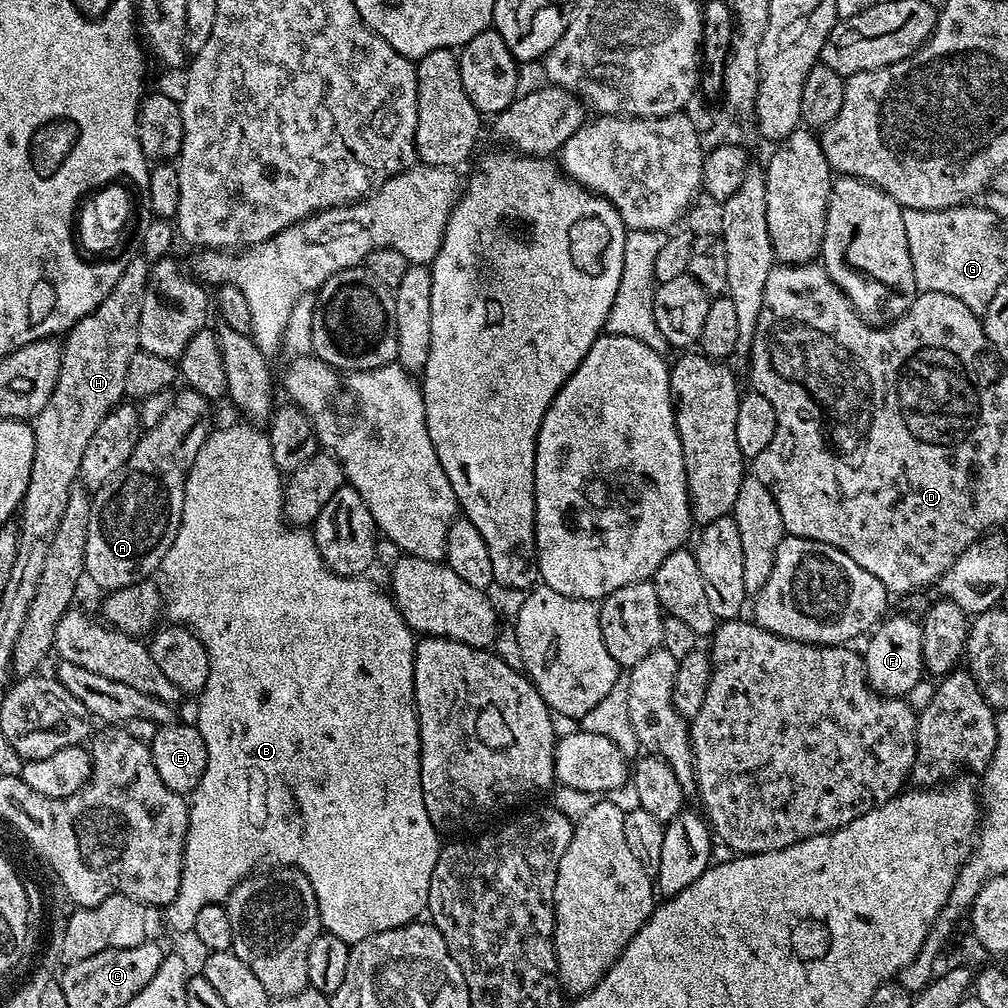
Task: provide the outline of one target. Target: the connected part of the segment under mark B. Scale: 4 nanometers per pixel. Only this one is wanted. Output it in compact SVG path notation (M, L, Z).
M248 422L232 424L229 428L217 427L206 438L202 450L198 450L198 458L194 458L194 466L188 471L186 486L184 487L184 505L182 506L182 522L178 526L178 534L174 534L174 542L170 550L166 550L166 558L160 563L159 571L164 572L163 583L166 585L166 616L169 616L171 623L176 626L187 626L195 632L196 637L204 643L204 648L208 651L208 661L210 662L210 674L206 678L206 686L203 692L199 693L200 705L196 708L196 720L194 727L202 734L202 742L206 742L206 774L202 774L202 782L190 793L190 803L188 805L188 833L184 843L184 865L182 866L182 882L180 890L176 895L176 901L167 905L166 924L176 932L191 933L194 926L194 918L198 918L198 910L202 906L211 904L224 904L230 893L234 891L237 884L246 877L253 875L261 867L263 860L277 860L275 863L280 866L297 868L306 878L310 878L310 886L314 886L314 894L318 898L318 910L320 911L320 923L323 931L334 934L342 938L348 945L357 944L362 938L370 938L372 932L381 932L391 928L401 928L403 924L411 924L417 919L419 912L423 913L428 907L428 891L430 890L430 878L434 874L434 866L438 862L438 854L442 847L441 833L430 822L430 814L426 814L426 802L422 798L422 774L420 773L420 723L416 717L416 699L414 698L414 658L416 657L417 637L411 628L402 618L402 614L397 610L391 595L379 592L368 578L358 576L339 576L334 574L322 562L322 554L316 545L316 537L307 527L293 527L289 524L283 512L283 498L285 481L274 466L274 454L270 454L270 442L259 427Z

